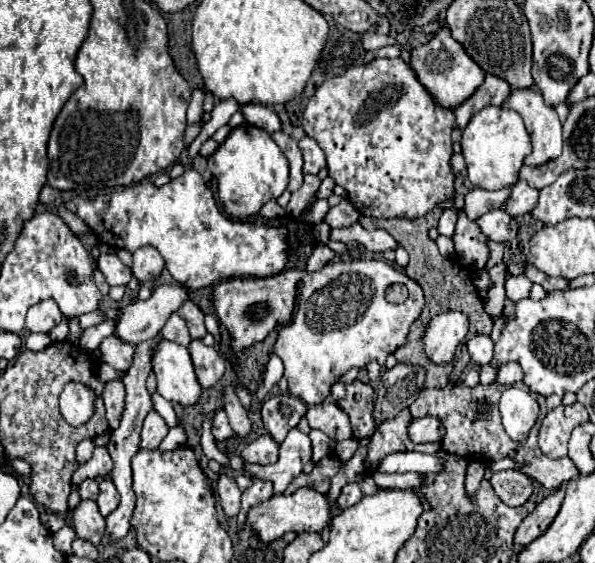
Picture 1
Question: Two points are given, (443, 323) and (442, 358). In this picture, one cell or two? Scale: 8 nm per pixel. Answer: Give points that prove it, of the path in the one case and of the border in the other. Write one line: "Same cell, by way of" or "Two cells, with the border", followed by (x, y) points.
Same cell, by way of (443, 340)

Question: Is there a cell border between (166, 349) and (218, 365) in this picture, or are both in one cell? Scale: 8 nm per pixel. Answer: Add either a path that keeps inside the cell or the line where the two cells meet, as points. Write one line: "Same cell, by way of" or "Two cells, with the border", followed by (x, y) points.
Two cells, with the border (188, 347), (198, 382), (201, 384), (201, 387), (203, 387), (204, 390)

